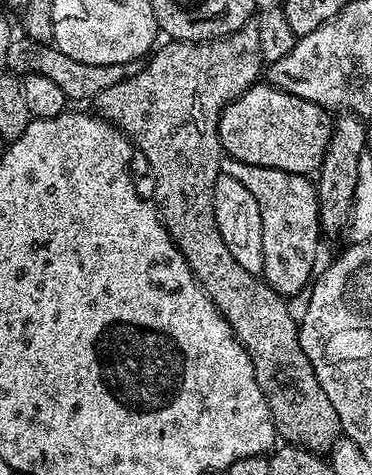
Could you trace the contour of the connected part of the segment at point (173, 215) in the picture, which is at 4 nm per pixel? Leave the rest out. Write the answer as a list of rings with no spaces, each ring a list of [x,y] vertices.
[[[250,21],[235,33],[225,35],[222,39],[211,39],[208,43],[169,41],[166,44],[166,47],[158,46],[148,56],[139,73],[119,81],[117,85],[111,85],[111,89],[103,89],[103,93],[99,93],[95,100],[96,114],[126,135],[140,154],[141,151],[145,154],[153,170],[153,179],[157,182],[155,206],[161,213],[161,223],[183,253],[207,297],[211,297],[215,309],[219,309],[251,357],[255,381],[259,381],[259,389],[263,389],[278,436],[286,444],[303,447],[306,451],[332,452],[333,444],[342,434],[341,422],[327,393],[323,393],[323,385],[319,385],[319,377],[315,377],[311,361],[307,361],[307,353],[303,353],[297,332],[298,320],[291,317],[288,302],[277,290],[269,286],[264,278],[247,273],[247,269],[243,269],[243,265],[231,257],[231,249],[223,245],[219,225],[215,225],[213,186],[221,174],[223,158],[219,141],[219,117],[228,103],[238,99],[248,87],[254,86],[262,78],[259,29],[256,22]]]

